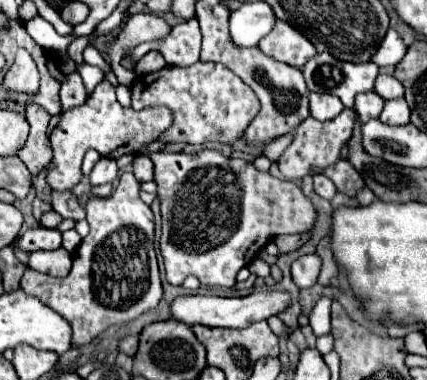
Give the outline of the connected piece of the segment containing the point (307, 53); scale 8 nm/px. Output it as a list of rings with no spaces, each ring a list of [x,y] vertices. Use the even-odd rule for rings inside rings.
[[[276,21],[276,27],[260,41],[258,47],[266,55],[294,67],[302,67],[310,57],[316,55],[314,45],[304,35],[294,31],[294,27],[290,27],[286,21]]]

